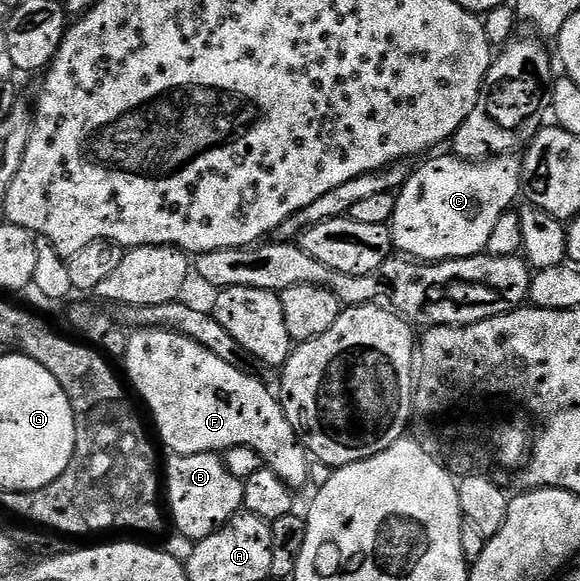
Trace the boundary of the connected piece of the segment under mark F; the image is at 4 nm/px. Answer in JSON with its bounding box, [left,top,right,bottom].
[122,329,313,491]

